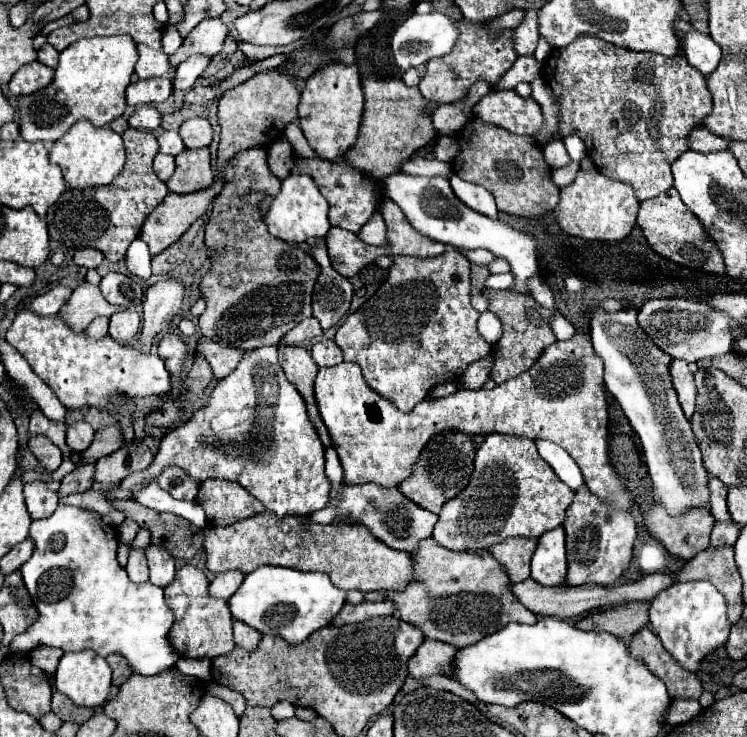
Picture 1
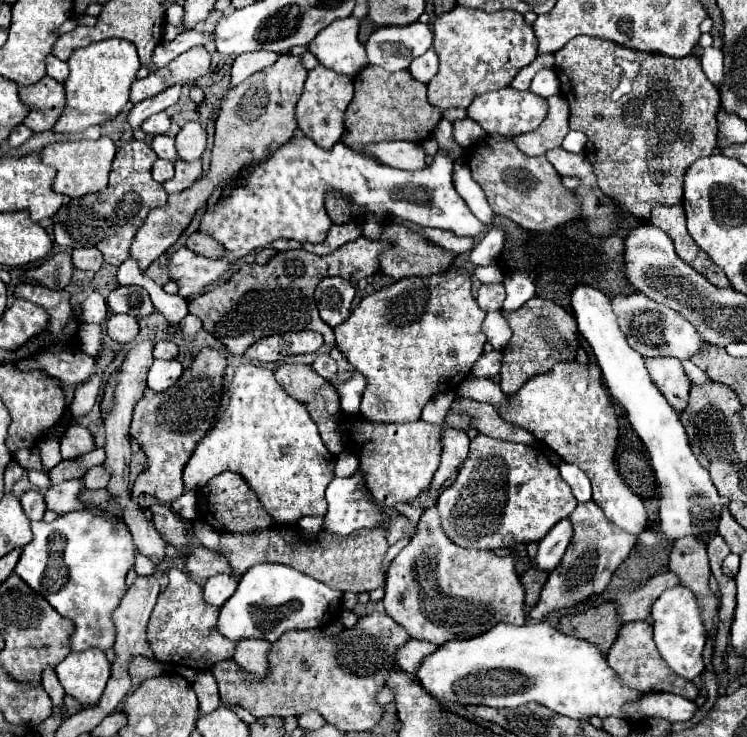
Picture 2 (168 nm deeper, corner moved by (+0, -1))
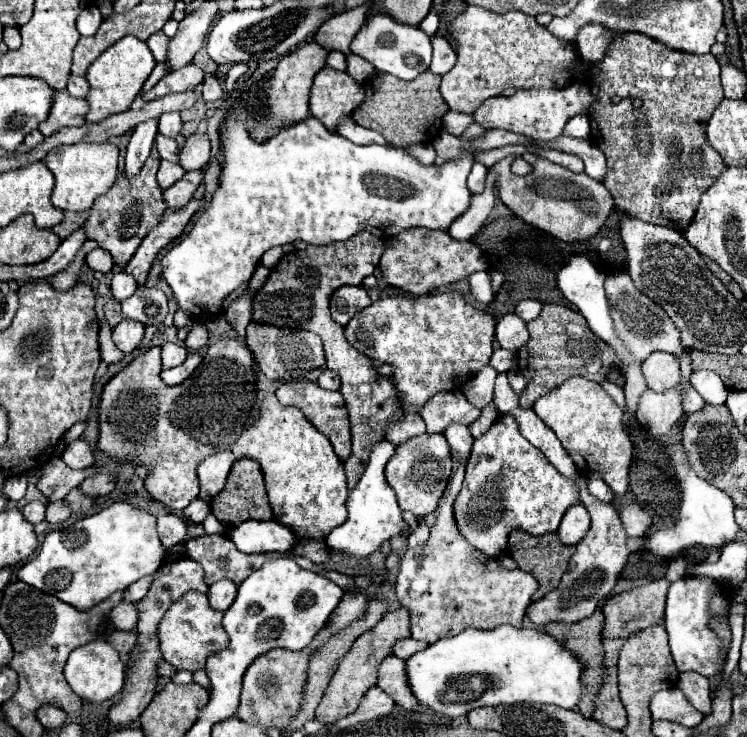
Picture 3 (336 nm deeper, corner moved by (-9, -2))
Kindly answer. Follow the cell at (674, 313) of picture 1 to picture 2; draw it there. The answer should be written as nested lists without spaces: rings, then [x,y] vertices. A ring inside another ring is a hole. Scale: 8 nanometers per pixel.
[[[641,293],[629,297],[613,297],[611,303],[613,311],[617,313],[619,327],[627,335],[629,345],[643,357],[677,357],[679,361],[685,361],[697,355],[707,345],[691,321],[683,319],[683,315],[671,311],[669,307],[647,299]]]

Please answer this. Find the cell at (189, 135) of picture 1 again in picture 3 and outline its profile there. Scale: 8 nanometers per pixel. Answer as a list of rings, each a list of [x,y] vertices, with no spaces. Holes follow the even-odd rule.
[[[192,134],[180,152],[180,166],[188,170],[202,170],[210,160],[210,140],[206,134]]]

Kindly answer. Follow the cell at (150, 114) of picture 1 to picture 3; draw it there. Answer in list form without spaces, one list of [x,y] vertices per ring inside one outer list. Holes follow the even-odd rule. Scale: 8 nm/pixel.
[[[168,112],[164,116],[160,116],[160,124],[158,124],[158,132],[170,138],[176,138],[182,130],[182,118],[178,112]]]

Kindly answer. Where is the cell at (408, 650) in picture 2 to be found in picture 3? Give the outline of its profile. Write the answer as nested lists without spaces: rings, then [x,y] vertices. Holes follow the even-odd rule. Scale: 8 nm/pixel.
[[[404,638],[404,640],[398,640],[392,648],[392,652],[402,658],[402,660],[408,660],[412,654],[420,652],[422,648],[426,648],[428,644],[426,642],[420,642],[420,640],[414,640],[414,638]]]

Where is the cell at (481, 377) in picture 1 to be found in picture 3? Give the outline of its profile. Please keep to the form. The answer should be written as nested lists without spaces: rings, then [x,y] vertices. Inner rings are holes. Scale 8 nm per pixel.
[[[504,348],[494,350],[494,354],[490,358],[490,366],[494,366],[498,372],[508,372],[510,368],[514,368],[514,364],[516,364],[516,354],[510,350],[504,350]]]

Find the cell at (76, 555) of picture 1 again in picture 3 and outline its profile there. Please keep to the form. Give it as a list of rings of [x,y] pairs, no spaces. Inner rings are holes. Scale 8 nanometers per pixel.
[[[116,502],[102,512],[82,518],[64,530],[48,532],[38,554],[18,570],[18,580],[88,610],[132,582],[154,574],[164,560],[156,532],[156,516],[128,502]]]

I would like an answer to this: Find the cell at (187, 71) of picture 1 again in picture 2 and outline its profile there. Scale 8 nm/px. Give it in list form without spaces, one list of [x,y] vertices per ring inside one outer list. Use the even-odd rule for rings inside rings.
[[[177,83],[175,87],[169,87],[167,91],[155,95],[155,97],[151,97],[151,99],[145,99],[145,101],[137,103],[137,105],[131,109],[131,113],[129,113],[129,123],[131,123],[131,127],[133,127],[133,129],[139,129],[141,123],[143,123],[147,117],[151,117],[153,113],[165,111],[165,107],[177,103],[179,93],[181,93],[183,87],[185,87],[185,83]]]

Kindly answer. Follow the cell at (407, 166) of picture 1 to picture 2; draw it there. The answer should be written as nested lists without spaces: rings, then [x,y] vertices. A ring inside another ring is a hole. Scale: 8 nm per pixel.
[[[389,141],[389,143],[377,143],[369,149],[381,163],[397,167],[397,169],[409,169],[417,171],[425,167],[425,151],[421,145],[405,143],[405,141]]]

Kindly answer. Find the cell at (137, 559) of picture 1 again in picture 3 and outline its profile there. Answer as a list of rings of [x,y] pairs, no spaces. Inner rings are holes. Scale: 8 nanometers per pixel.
[[[120,602],[118,606],[112,608],[110,620],[114,622],[114,626],[118,630],[136,630],[136,622],[138,622],[138,608],[136,608],[136,604]]]

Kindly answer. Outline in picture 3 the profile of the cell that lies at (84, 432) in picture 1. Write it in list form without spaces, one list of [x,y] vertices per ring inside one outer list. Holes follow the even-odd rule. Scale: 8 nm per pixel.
[[[78,438],[70,446],[66,446],[66,450],[62,452],[62,460],[66,466],[70,466],[74,470],[82,470],[82,468],[90,468],[94,464],[94,454],[92,454],[90,444],[86,440]]]

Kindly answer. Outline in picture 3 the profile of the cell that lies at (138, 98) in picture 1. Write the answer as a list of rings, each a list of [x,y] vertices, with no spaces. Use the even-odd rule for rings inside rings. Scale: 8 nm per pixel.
[[[188,64],[176,72],[168,72],[150,92],[146,92],[142,96],[142,100],[156,100],[162,98],[170,92],[184,92],[184,90],[192,90],[194,86],[198,86],[204,80],[204,72],[196,66],[196,64]]]

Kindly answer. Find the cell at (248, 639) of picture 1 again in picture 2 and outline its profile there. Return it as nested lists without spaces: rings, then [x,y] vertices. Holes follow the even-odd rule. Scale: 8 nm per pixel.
[[[239,639],[233,659],[241,669],[249,671],[255,677],[263,677],[267,673],[269,647],[271,643],[261,639]]]

